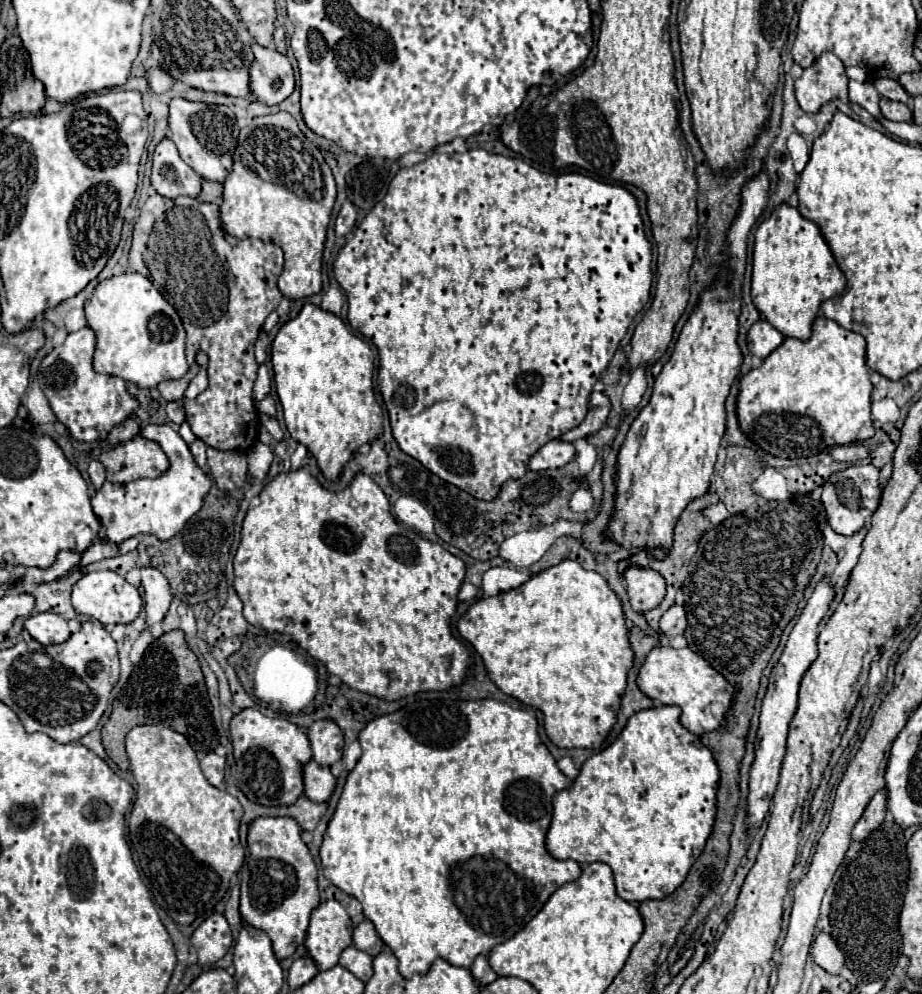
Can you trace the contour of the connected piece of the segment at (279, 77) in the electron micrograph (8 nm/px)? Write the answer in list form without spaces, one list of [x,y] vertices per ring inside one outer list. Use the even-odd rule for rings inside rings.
[[[253,41],[251,49],[255,61],[249,69],[249,89],[259,103],[267,107],[279,105],[293,93],[293,67],[287,55],[279,53],[275,47],[263,47]]]

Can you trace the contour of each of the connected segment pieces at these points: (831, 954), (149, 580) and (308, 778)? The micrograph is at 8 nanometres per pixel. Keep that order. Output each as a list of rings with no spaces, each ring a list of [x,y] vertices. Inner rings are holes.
[[[817,935],[817,941],[813,943],[813,959],[815,963],[825,969],[831,975],[841,975],[841,969],[845,967],[845,955],[839,951],[831,935]]]
[[[141,569],[141,587],[145,597],[145,623],[147,629],[165,619],[171,605],[171,589],[167,579],[157,569]]]
[[[313,759],[305,765],[303,769],[303,783],[305,783],[305,795],[311,801],[323,803],[331,797],[331,793],[335,791],[335,777],[331,775],[329,767],[323,767],[319,763],[315,763]]]

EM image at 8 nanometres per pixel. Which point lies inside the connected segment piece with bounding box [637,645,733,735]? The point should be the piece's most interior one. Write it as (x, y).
(680, 677)

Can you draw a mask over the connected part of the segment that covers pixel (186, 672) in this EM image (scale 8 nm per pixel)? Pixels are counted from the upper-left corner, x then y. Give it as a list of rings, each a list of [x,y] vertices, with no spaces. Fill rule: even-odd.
[[[183,631],[165,633],[147,647],[143,659],[133,669],[127,685],[115,697],[113,713],[101,729],[105,751],[119,769],[129,769],[129,757],[125,753],[125,735],[137,725],[167,725],[169,729],[185,735],[189,745],[197,753],[209,753],[219,745],[217,731],[211,719],[211,705],[207,701],[205,685],[201,685],[201,681],[203,675],[199,669],[199,661],[195,653],[187,647]]]

